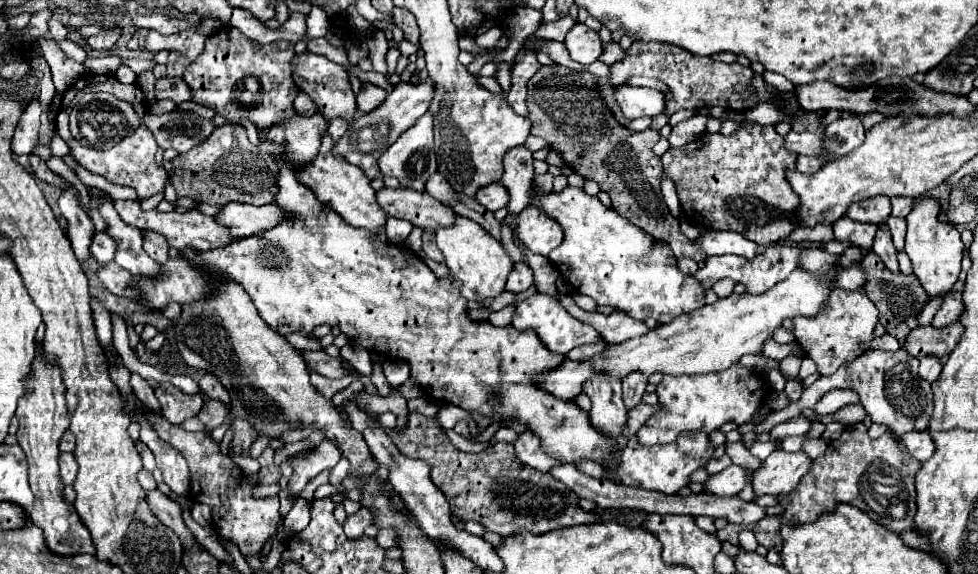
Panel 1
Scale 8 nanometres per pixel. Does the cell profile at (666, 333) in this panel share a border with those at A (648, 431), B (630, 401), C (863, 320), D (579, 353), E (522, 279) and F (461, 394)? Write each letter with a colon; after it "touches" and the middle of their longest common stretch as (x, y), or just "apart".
A: touches (700, 374)
B: touches (637, 373)
C: touches (817, 309)
D: touches (589, 357)
E: apart
F: touches (547, 391)

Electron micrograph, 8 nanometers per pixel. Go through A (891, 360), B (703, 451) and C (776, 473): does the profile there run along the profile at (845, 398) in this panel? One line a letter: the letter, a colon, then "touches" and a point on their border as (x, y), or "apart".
A: touches (840, 388)
B: apart
C: apart

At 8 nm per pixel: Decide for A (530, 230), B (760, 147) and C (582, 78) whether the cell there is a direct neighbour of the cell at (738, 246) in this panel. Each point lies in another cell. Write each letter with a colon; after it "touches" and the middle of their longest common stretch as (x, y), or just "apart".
A: apart
B: touches (733, 231)
C: touches (701, 248)

